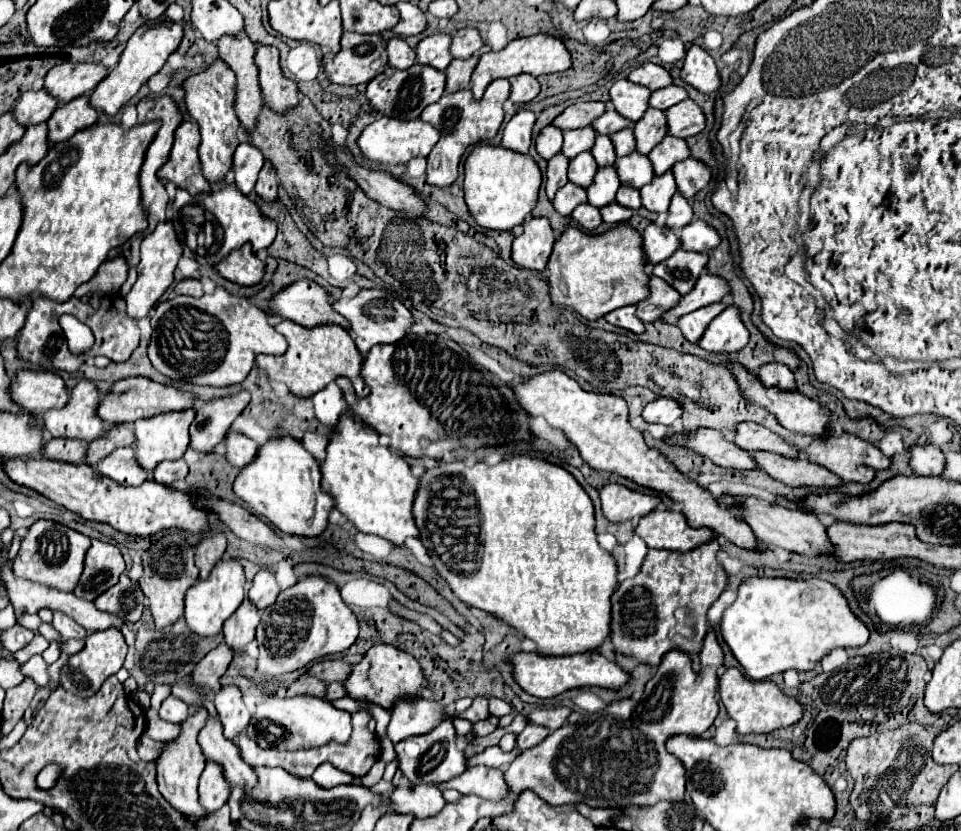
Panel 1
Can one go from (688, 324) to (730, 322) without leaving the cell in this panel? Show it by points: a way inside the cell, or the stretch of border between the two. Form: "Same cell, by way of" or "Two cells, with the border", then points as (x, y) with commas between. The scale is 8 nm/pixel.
Two cells, with the border (697, 343), (707, 331), (709, 324), (725, 308), (728, 308), (729, 304)

